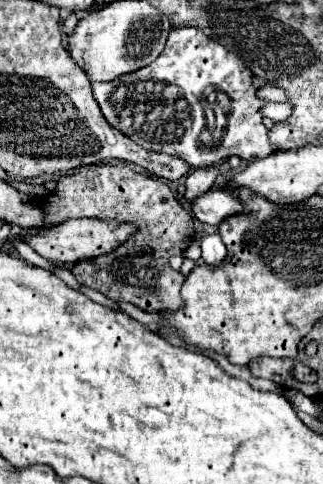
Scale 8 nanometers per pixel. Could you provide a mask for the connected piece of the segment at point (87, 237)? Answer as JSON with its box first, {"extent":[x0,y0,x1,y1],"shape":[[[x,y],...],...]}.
{"extent":[25,219,135,265],"shape":[[[69,219],[59,225],[53,225],[53,229],[45,229],[43,233],[25,237],[25,243],[35,249],[41,257],[59,263],[59,265],[73,265],[81,259],[93,259],[105,253],[111,253],[111,249],[117,249],[117,245],[123,245],[125,239],[129,239],[135,233],[135,225],[119,223],[119,221],[101,221],[101,219]]]}

